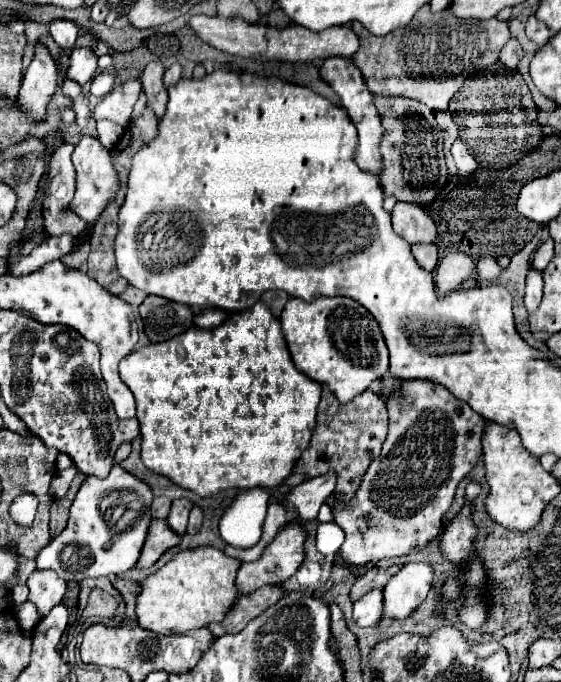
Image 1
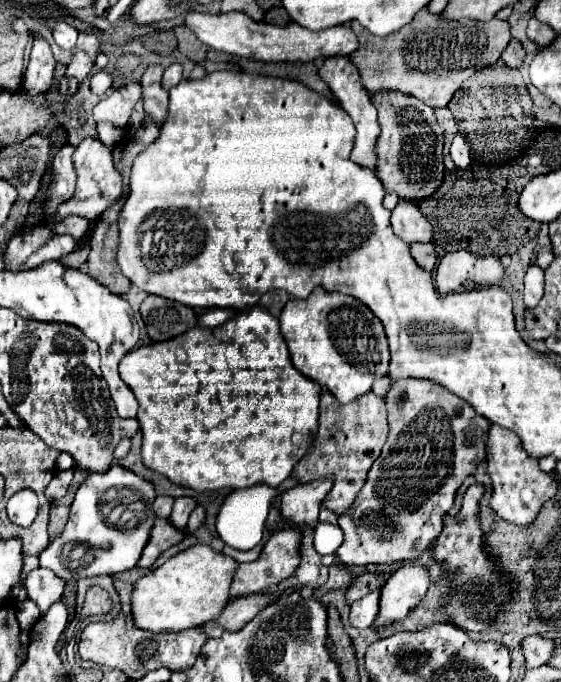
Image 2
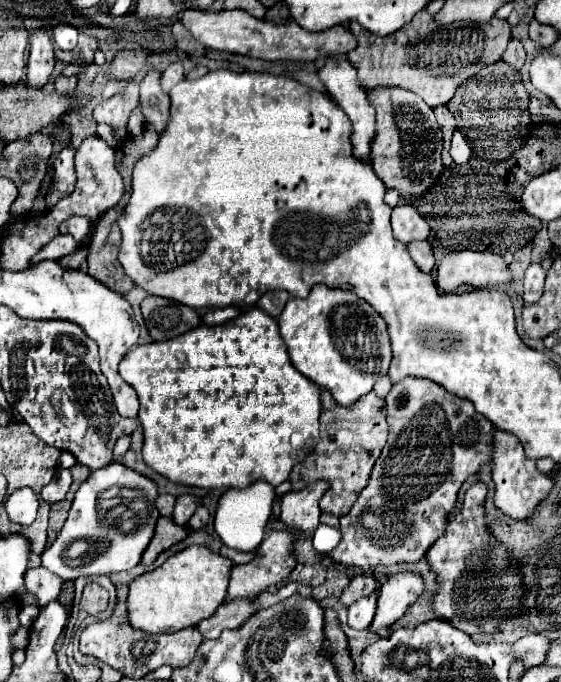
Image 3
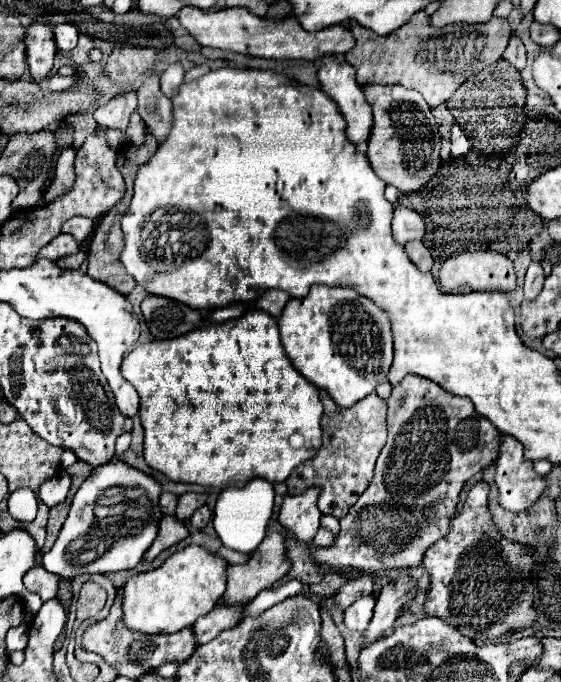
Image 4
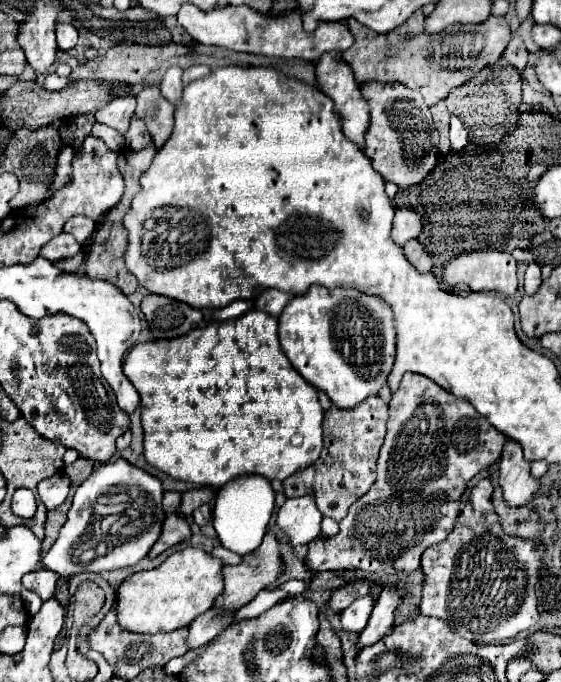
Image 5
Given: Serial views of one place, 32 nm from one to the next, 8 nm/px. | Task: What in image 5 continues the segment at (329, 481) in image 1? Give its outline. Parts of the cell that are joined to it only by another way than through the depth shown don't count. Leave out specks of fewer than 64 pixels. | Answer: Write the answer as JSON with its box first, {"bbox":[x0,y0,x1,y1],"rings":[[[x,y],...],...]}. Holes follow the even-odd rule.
{"bbox":[276,492,322,546],"rings":[[[310,492],[300,498],[286,498],[284,506],[278,510],[276,524],[286,532],[292,546],[300,546],[312,542],[320,534],[320,520],[322,514]]]}

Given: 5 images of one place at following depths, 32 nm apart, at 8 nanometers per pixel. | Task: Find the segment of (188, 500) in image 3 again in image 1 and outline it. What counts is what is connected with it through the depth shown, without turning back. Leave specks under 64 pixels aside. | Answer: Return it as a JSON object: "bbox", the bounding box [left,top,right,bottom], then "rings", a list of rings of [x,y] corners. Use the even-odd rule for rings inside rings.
{"bbox":[166,498,192,534],"rings":[[[180,498],[180,500],[174,500],[172,502],[172,508],[170,508],[170,514],[166,518],[168,526],[176,532],[176,534],[186,534],[186,524],[188,524],[188,512],[192,510],[192,502],[186,500],[186,498]]]}

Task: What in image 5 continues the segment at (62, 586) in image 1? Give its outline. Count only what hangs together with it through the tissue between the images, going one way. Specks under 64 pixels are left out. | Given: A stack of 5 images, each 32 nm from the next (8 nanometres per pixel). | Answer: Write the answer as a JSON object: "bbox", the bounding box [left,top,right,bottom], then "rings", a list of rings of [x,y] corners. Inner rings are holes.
{"bbox":[22,568,58,600],"rings":[[[44,568],[26,574],[24,580],[22,580],[24,588],[36,592],[42,600],[50,600],[54,596],[56,582],[58,582],[58,574],[54,574],[50,570],[44,570]]]}

